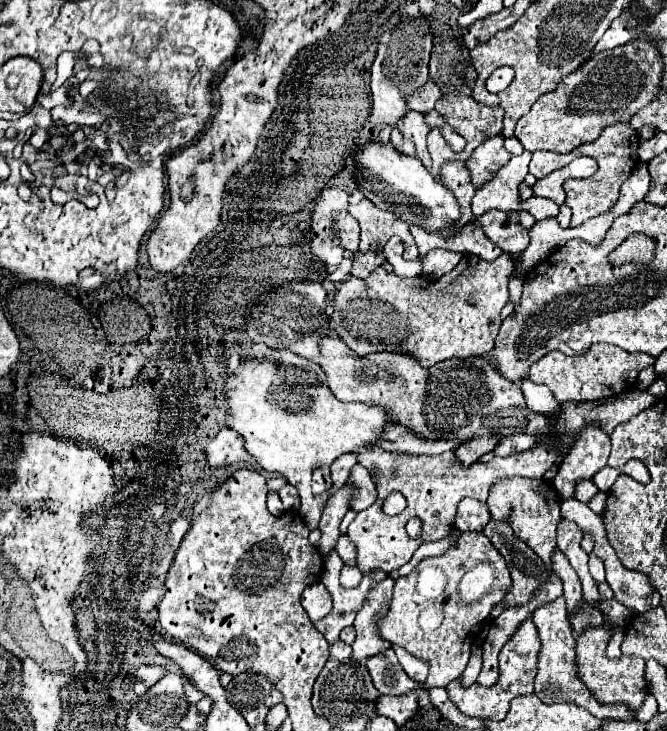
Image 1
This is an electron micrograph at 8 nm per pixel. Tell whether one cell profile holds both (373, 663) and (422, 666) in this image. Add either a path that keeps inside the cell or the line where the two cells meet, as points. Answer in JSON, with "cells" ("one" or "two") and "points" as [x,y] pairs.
{"cells":"two","points":[[392,647],[406,675],[422,685]]}

